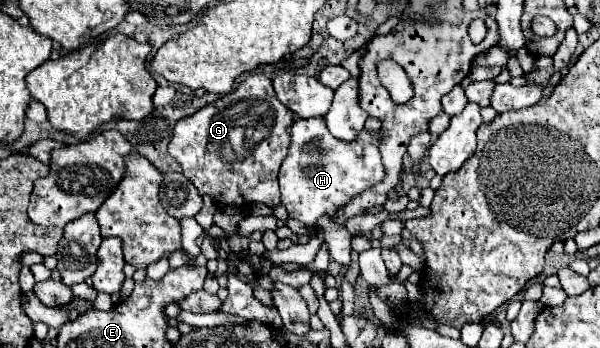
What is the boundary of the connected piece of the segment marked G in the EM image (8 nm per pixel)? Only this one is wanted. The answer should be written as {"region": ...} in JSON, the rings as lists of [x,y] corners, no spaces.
{"region":[[[250,74],[230,94],[218,98],[214,104],[200,108],[196,114],[178,120],[168,144],[168,152],[182,166],[182,174],[196,186],[200,196],[210,196],[216,204],[234,208],[246,208],[258,202],[276,206],[280,204],[278,170],[288,156],[292,122],[294,114],[276,100],[270,78],[266,74]]]}

